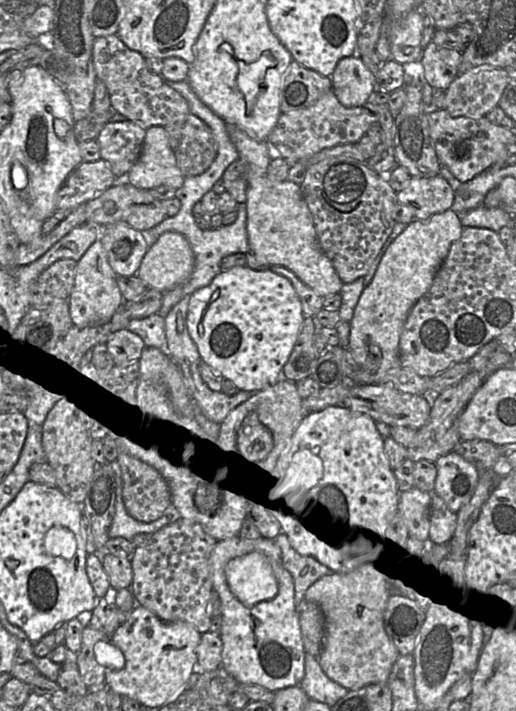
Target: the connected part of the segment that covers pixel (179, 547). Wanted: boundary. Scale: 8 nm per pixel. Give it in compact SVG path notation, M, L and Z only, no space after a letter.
M184 518L154 532L148 542L136 546L131 555L133 581L130 589L136 604L149 609L163 621L187 622L201 634L209 631L212 622L211 595L214 591L210 556L216 543L217 540L207 534L199 523Z

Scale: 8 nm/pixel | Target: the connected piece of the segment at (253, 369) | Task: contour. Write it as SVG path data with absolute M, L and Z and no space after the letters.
M249 266L222 270L213 281L190 295L187 327L206 362L223 379L231 380L238 390L256 393L273 386L288 361L305 315L292 282L272 270L257 271Z

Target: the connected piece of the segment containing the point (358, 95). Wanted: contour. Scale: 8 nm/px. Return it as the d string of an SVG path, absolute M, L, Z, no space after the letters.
M358 55L342 58L331 81L337 99L348 108L365 104L375 90L375 77Z

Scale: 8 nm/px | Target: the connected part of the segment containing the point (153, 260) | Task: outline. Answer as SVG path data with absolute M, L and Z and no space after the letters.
M168 231L148 248L138 276L148 288L166 292L185 282L192 274L195 256L188 239Z

